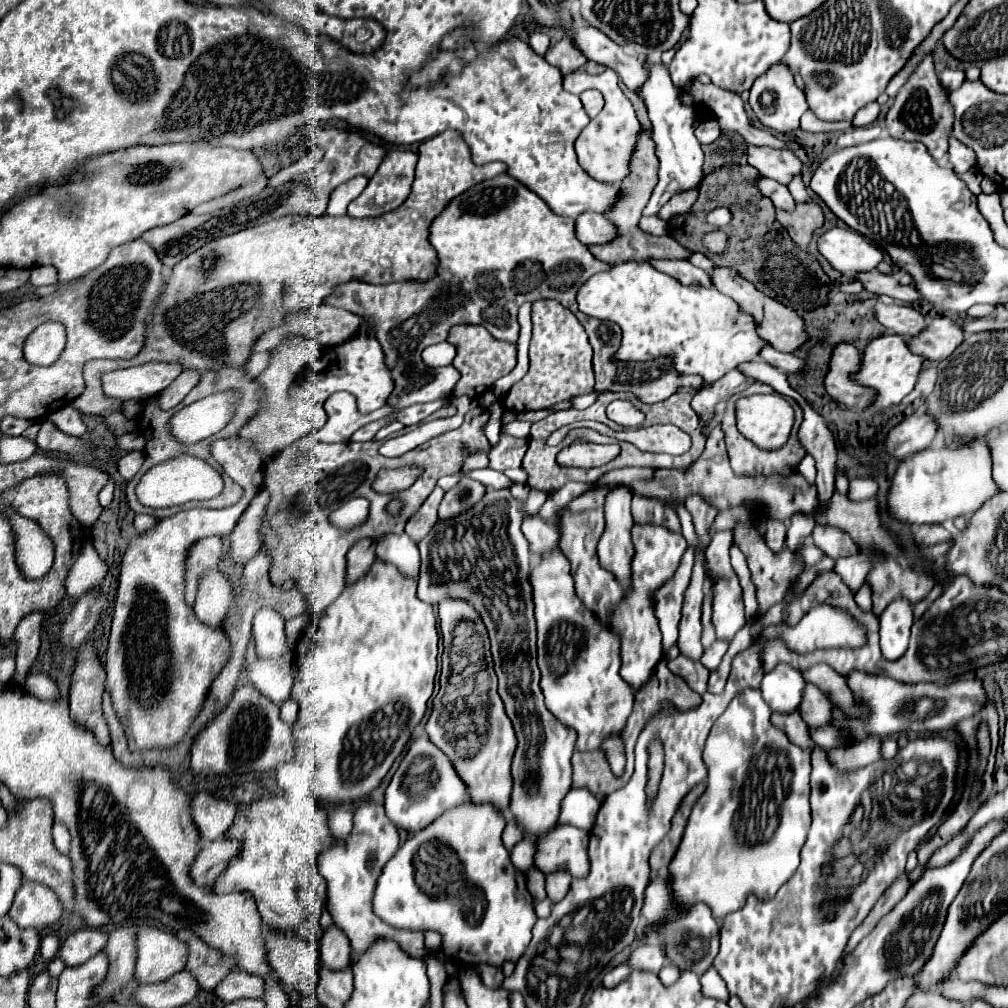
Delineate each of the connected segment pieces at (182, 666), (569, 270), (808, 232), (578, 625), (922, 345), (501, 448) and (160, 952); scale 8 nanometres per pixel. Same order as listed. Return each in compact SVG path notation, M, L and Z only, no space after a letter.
M236 436L230 440L216 440L212 444L212 456L216 462L222 464L224 472L242 486L244 494L238 504L222 508L222 510L204 510L204 508L192 508L182 510L174 514L172 518L160 520L150 532L136 536L124 558L122 558L122 570L120 570L120 584L118 584L118 596L114 606L114 620L112 620L112 632L110 632L110 644L106 652L106 690L112 694L114 710L124 726L128 748L132 752L144 752L144 750L164 750L172 748L182 742L188 728L192 726L194 718L198 716L208 690L220 670L226 666L230 658L230 640L224 634L224 630L210 628L202 624L196 614L192 612L192 606L186 604L184 598L184 582L186 582L186 560L190 546L196 544L202 538L208 536L226 536L236 526L242 512L248 508L250 500L256 496L256 492L262 486L262 470L266 460L258 454L256 448L252 448L252 442Z
M508 174L496 176L492 180L484 180L482 184L470 188L468 192L464 192L456 200L452 200L452 204L432 222L430 244L436 248L438 258L440 258L436 278L426 280L426 282L394 282L394 284L386 284L386 286L364 284L358 280L342 284L340 288L334 288L334 294L328 298L326 304L330 304L330 306L324 306L316 314L308 314L304 318L290 316L284 324L288 328L284 332L284 336L286 338L288 336L306 336L306 338L314 340L318 346L338 346L338 344L346 342L356 330L361 331L358 326L362 322L360 320L360 316L362 316L364 321L360 328L366 326L368 334L380 342L382 352L384 352L384 364L392 374L394 390L388 396L386 404L390 404L396 414L412 404L430 402L434 398L446 398L452 394L452 388L456 384L456 372L452 372L452 368L446 368L446 372L438 372L434 368L424 366L424 362L420 358L420 354L426 346L446 340L448 328L452 328L452 324L482 324L496 340L516 344L518 332L520 332L518 308L524 302L532 302L538 298L554 298L554 300L560 300L560 304L566 304L566 308L572 310L578 316L578 320L582 322L582 326L586 328L586 334L594 348L594 372L596 372L598 390L632 392L640 402L653 404L667 399L681 387L701 388L704 381L700 376L678 374L672 368L672 364L668 364L668 360L664 362L664 374L660 372L662 368L658 362L612 362L612 356L618 346L616 340L612 338L614 330L610 330L606 326L606 334L602 334L604 320L584 316L576 304L578 288L590 276L610 270L610 264L594 258L590 254L590 250L576 238L574 222L576 220L572 220L572 218L554 214L538 194L534 194L522 182L518 182L516 178L512 178Z
M798 204L796 212L778 212L776 216L780 224L788 230L790 238L800 246L806 248L818 228L824 224L824 214L818 204Z
M562 552L544 556L544 560L536 568L532 568L530 580L534 588L534 614L538 622L538 666L542 672L540 686L546 698L546 708L558 718L558 722L576 732L576 748L580 752L598 750L606 738L616 736L624 730L634 706L634 690L620 676L620 640L612 628L604 626L598 616L584 608L582 600L576 598L570 562Z
M936 316L928 322L928 328L924 328L920 336L916 336L916 340L906 340L912 352L928 360L944 360L964 342L964 330L952 318Z
M500 436L500 442L490 450L490 468L504 472L506 468L520 468L522 458L526 452L528 440L512 438L512 436Z
M138 926L136 932L136 974L140 984L162 982L186 966L186 944L174 934L156 926Z

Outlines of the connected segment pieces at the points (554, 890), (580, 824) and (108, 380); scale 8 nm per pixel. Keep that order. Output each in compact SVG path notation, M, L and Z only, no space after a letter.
M558 870L558 872L548 872L544 876L546 876L546 892L548 892L548 898L552 902L560 902L568 894L568 890L570 890L570 882L572 882L570 872Z
M572 788L562 802L558 824L572 824L576 828L590 830L596 820L598 808L600 808L600 802L596 800L596 796L592 796L590 792L584 792L582 788Z
M144 364L126 370L114 370L102 376L102 386L106 396L118 400L144 400L148 396L156 396L180 374L180 366L176 364Z

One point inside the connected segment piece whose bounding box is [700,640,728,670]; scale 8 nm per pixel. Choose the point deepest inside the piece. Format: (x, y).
(712, 656)

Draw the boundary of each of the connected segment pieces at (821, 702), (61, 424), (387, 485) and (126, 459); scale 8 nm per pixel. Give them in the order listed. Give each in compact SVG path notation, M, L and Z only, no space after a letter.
M808 684L804 692L804 704L800 704L800 714L808 720L810 728L828 726L832 722L834 702L814 684Z
M64 406L56 412L50 414L50 420L62 430L68 432L70 436L84 436L86 434L86 424L80 418L80 410L76 410L74 406Z
M410 466L410 468L400 468L400 470L388 470L388 472L380 472L374 488L380 494L396 494L406 490L414 480L416 480L418 468Z
M130 452L130 454L126 454L126 456L122 456L118 460L118 472L122 474L124 480L130 480L140 470L142 462L144 462L144 454L142 452Z

